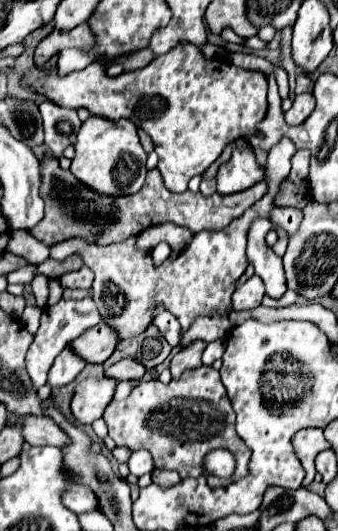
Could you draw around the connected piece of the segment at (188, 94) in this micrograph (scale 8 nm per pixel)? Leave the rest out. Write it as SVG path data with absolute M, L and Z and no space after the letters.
M177 43L173 51L155 57L149 65L121 73L117 77L109 77L105 67L93 61L89 67L81 71L73 71L65 77L59 77L57 71L41 73L39 69L31 69L25 79L25 85L33 87L37 93L43 93L49 101L61 107L85 107L91 115L107 117L111 121L129 119L137 127L141 127L155 143L155 153L159 155L157 169L163 175L165 187L175 193L187 191L187 183L191 177L201 175L225 149L229 141L249 139L253 135L261 135L257 125L265 119L267 113L267 77L261 71L251 71L233 65L227 57L205 57L199 47L191 43Z

